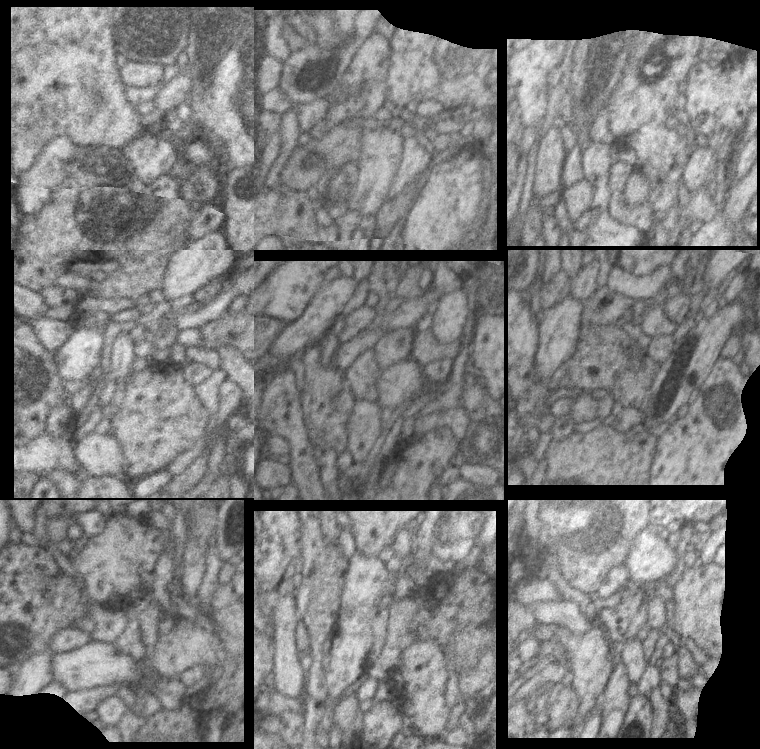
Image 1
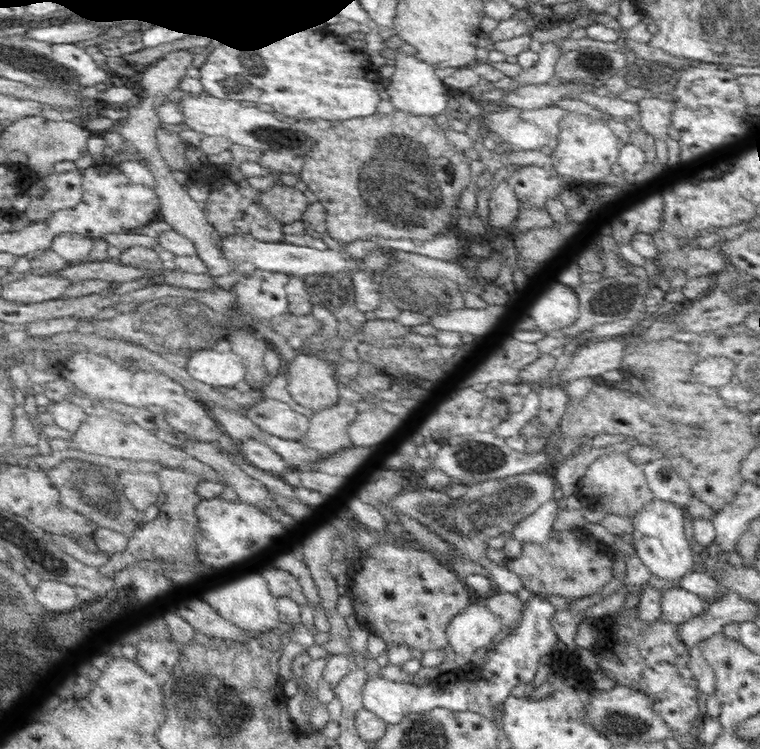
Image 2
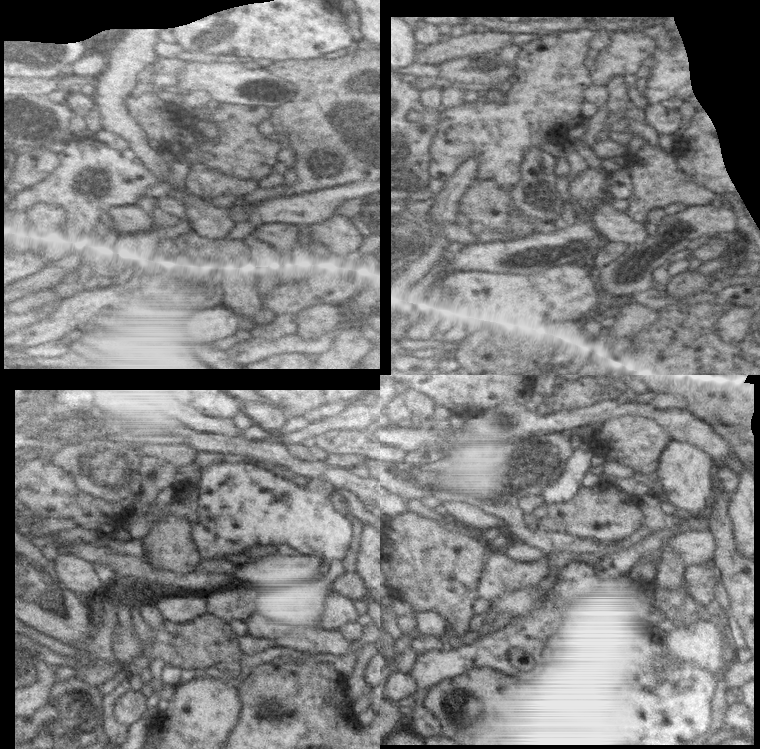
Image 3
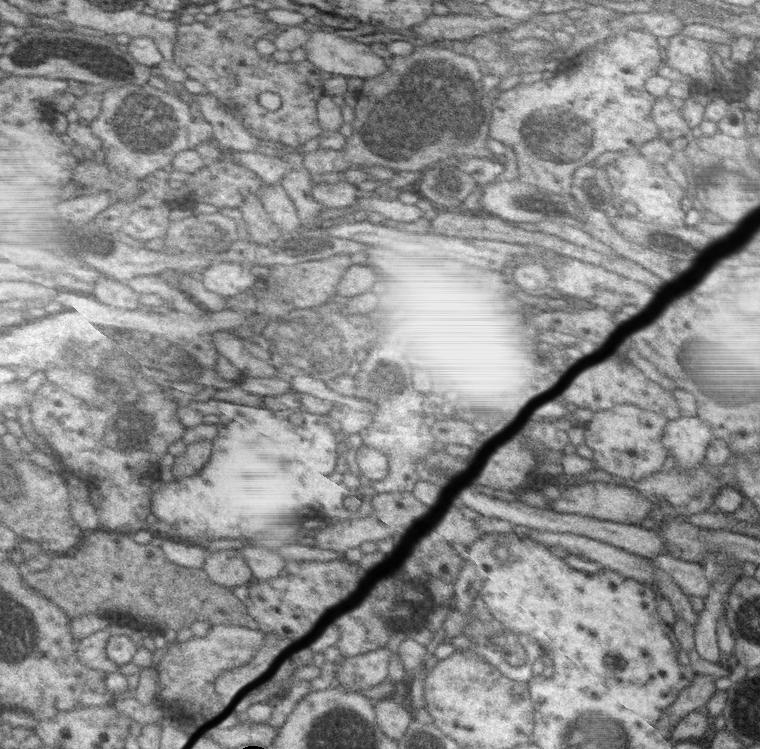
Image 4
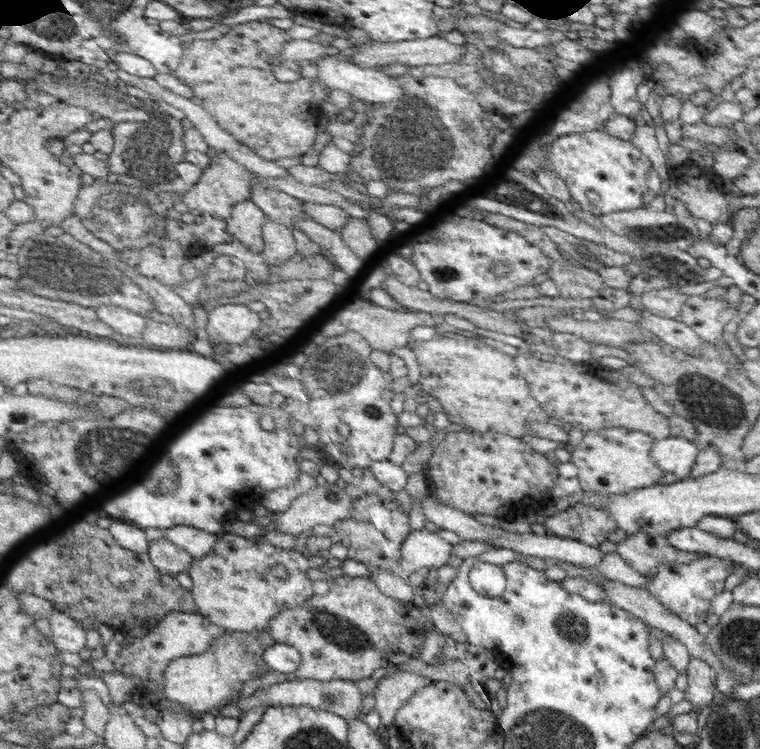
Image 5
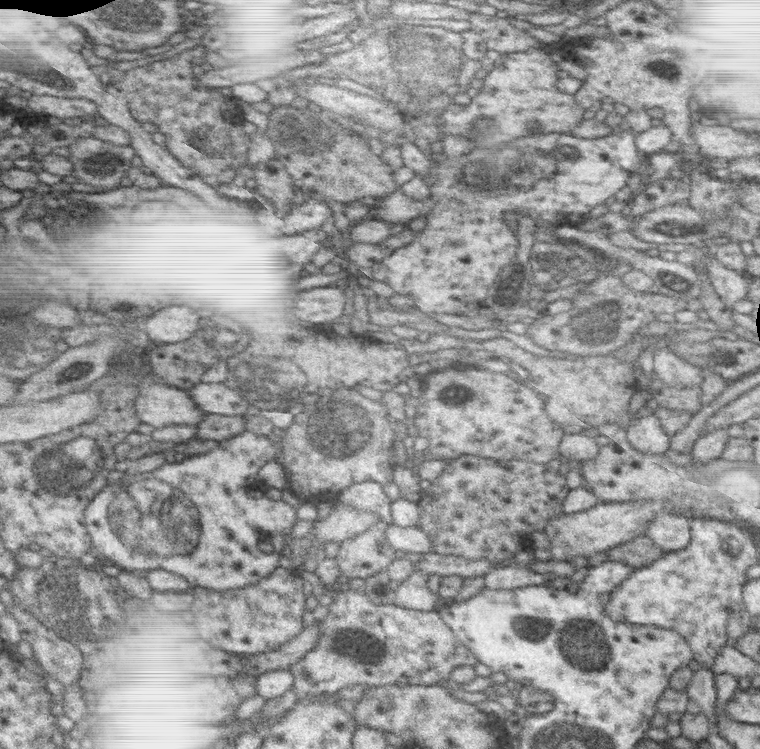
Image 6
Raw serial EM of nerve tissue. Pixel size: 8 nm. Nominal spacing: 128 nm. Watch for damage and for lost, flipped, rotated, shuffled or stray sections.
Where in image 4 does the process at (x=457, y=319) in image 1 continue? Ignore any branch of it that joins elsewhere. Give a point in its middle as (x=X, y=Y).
(x=229, y=280)

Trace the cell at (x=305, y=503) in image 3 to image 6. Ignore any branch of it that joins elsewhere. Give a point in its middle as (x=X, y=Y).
(x=203, y=519)

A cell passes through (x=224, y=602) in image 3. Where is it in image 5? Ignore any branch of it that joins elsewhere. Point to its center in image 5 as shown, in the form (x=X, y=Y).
(x=169, y=558)

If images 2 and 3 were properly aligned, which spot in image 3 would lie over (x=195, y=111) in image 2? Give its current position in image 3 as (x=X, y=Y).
(x=168, y=75)

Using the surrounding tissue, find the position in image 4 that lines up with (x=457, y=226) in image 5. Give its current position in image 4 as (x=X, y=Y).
(x=490, y=234)

